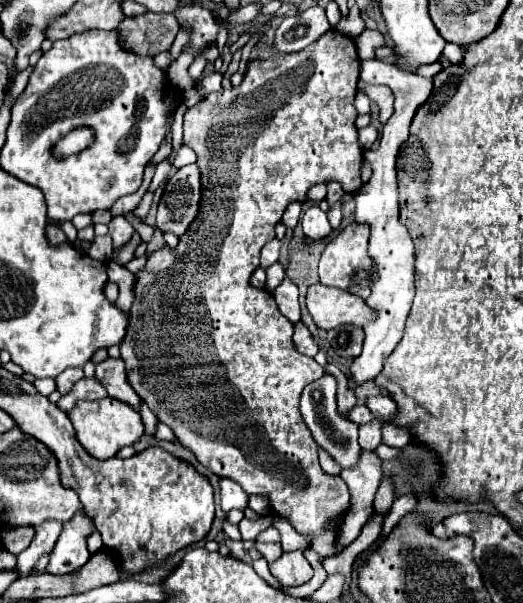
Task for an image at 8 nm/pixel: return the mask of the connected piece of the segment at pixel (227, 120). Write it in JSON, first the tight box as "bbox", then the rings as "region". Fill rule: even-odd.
{"bbox":[121,32,363,556],"region":[[[327,32],[323,34],[317,42],[307,46],[301,52],[295,54],[275,54],[273,46],[261,48],[261,54],[257,60],[249,64],[249,70],[241,82],[241,86],[231,88],[231,90],[219,90],[211,92],[205,100],[201,100],[197,106],[189,108],[185,112],[185,122],[183,122],[183,140],[189,148],[197,152],[197,166],[201,172],[201,186],[203,186],[203,196],[199,202],[199,214],[195,222],[189,226],[187,234],[179,236],[177,248],[159,248],[155,252],[147,254],[147,264],[141,272],[135,274],[135,300],[129,310],[129,326],[127,326],[127,338],[121,342],[121,358],[125,362],[127,370],[127,380],[133,386],[133,390],[139,394],[139,398],[151,408],[151,412],[167,424],[177,440],[189,448],[197,460],[207,466],[213,474],[221,478],[231,478],[235,480],[249,496],[259,494],[265,496],[269,502],[269,508],[273,514],[283,516],[289,520],[289,524],[299,532],[299,534],[309,534],[313,536],[313,546],[315,552],[323,556],[335,556],[335,532],[325,530],[325,520],[339,518],[347,512],[349,508],[349,490],[347,484],[337,478],[337,476],[327,476],[317,460],[317,444],[305,426],[301,414],[299,414],[299,396],[303,388],[319,379],[325,372],[313,358],[303,356],[295,350],[293,346],[293,324],[279,314],[279,308],[275,306],[275,300],[271,298],[269,292],[257,290],[249,284],[249,278],[253,270],[259,266],[259,254],[261,248],[275,238],[275,224],[281,222],[283,212],[287,204],[291,202],[307,202],[307,192],[313,184],[329,184],[329,182],[339,182],[343,192],[355,192],[363,182],[359,180],[359,168],[363,162],[363,150],[357,140],[357,128],[355,128],[355,118],[357,112],[353,108],[353,100],[357,94],[357,82],[359,82],[359,56],[355,50],[355,40],[341,34],[341,32]]]}

